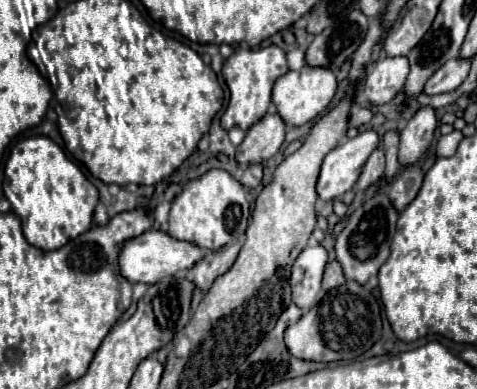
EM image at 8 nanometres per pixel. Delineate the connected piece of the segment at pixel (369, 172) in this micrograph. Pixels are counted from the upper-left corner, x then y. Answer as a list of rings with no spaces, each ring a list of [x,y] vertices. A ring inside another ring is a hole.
[[[377,147],[377,149],[369,155],[367,163],[363,165],[361,177],[359,177],[359,181],[357,181],[357,189],[359,189],[359,191],[365,191],[365,189],[369,189],[373,183],[377,183],[377,181],[381,179],[381,175],[383,175],[383,169],[385,169],[385,153],[383,153],[381,147]]]

